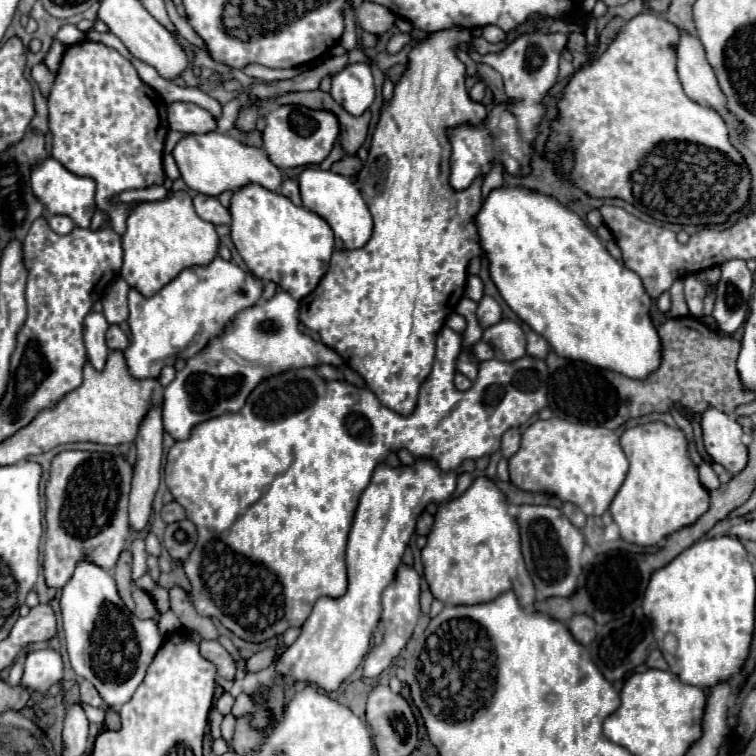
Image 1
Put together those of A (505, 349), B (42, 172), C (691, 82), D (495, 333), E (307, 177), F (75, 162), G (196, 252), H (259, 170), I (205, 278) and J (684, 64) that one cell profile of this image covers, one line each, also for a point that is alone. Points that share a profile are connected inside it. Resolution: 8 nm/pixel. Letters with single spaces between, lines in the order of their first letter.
A D
B
C J
E
F
G
H
I

